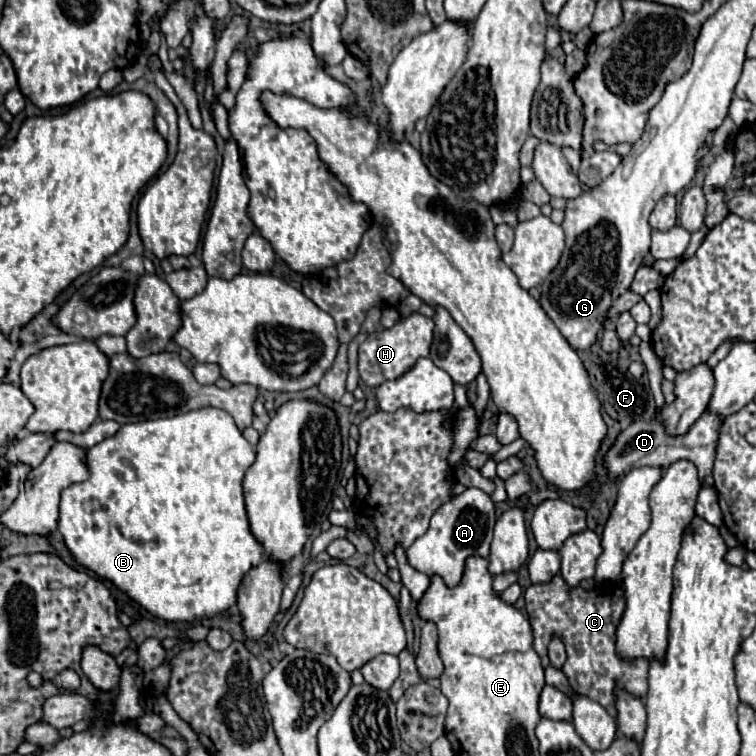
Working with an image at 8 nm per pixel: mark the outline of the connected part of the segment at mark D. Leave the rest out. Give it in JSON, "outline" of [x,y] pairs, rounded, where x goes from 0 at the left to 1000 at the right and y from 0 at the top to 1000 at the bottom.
{"outline":[[[933,545],[917,566],[906,577],[885,579],[880,574],[880,566],[869,553],[861,558],[837,558],[827,571],[819,574],[811,593],[806,593],[800,603],[800,616],[808,630],[824,630],[837,616],[874,616],[882,619],[885,614],[896,608],[914,608],[919,611],[925,627],[927,627],[927,643],[943,643],[943,608],[946,608],[946,587],[948,587],[948,569],[954,563],[954,553]]]}

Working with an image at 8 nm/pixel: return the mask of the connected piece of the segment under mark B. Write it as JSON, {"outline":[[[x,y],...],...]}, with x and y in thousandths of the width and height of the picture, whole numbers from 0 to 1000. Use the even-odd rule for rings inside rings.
{"outline":[[[263,540],[263,542],[247,545],[239,550],[229,550],[229,553],[165,561],[165,563],[160,563],[160,569],[152,577],[139,579],[136,585],[112,595],[112,614],[115,614],[120,630],[118,630],[118,635],[94,640],[91,646],[86,646],[81,651],[75,701],[83,709],[83,717],[91,728],[91,733],[99,738],[99,743],[123,754],[128,762],[147,767],[157,780],[163,780],[173,794],[179,794],[205,817],[213,817],[221,823],[258,823],[266,817],[282,817],[311,799],[313,778],[316,778],[324,757],[329,757],[329,751],[335,751],[335,746],[345,746],[345,741],[348,741],[348,722],[335,712],[335,706],[329,701],[324,667],[321,667],[321,646],[319,646],[321,630],[329,622],[329,616],[335,614],[335,608],[337,608],[337,595],[313,569],[308,553],[292,540]]]}

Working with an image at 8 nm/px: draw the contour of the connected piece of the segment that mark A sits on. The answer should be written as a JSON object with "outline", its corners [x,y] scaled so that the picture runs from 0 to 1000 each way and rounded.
{"outline":[[[620,646],[612,653],[602,656],[599,661],[589,664],[570,685],[567,701],[554,709],[544,725],[538,725],[538,741],[541,746],[565,759],[565,762],[583,762],[594,778],[602,778],[610,772],[610,762],[615,757],[615,741],[620,735],[647,735],[647,720],[652,712],[652,696],[655,696],[655,669],[639,648]]]}

